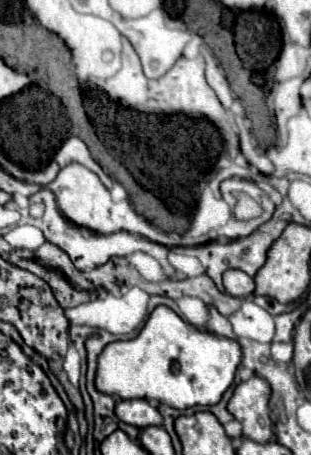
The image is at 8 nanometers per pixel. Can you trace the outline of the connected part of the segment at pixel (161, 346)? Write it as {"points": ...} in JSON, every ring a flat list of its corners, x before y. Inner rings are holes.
{"points":[[158,305,138,337,114,341,98,357,96,389,116,399,146,399,174,409,194,405,216,405,232,385,242,361,242,347,236,339,220,337,184,321,166,305]]}

